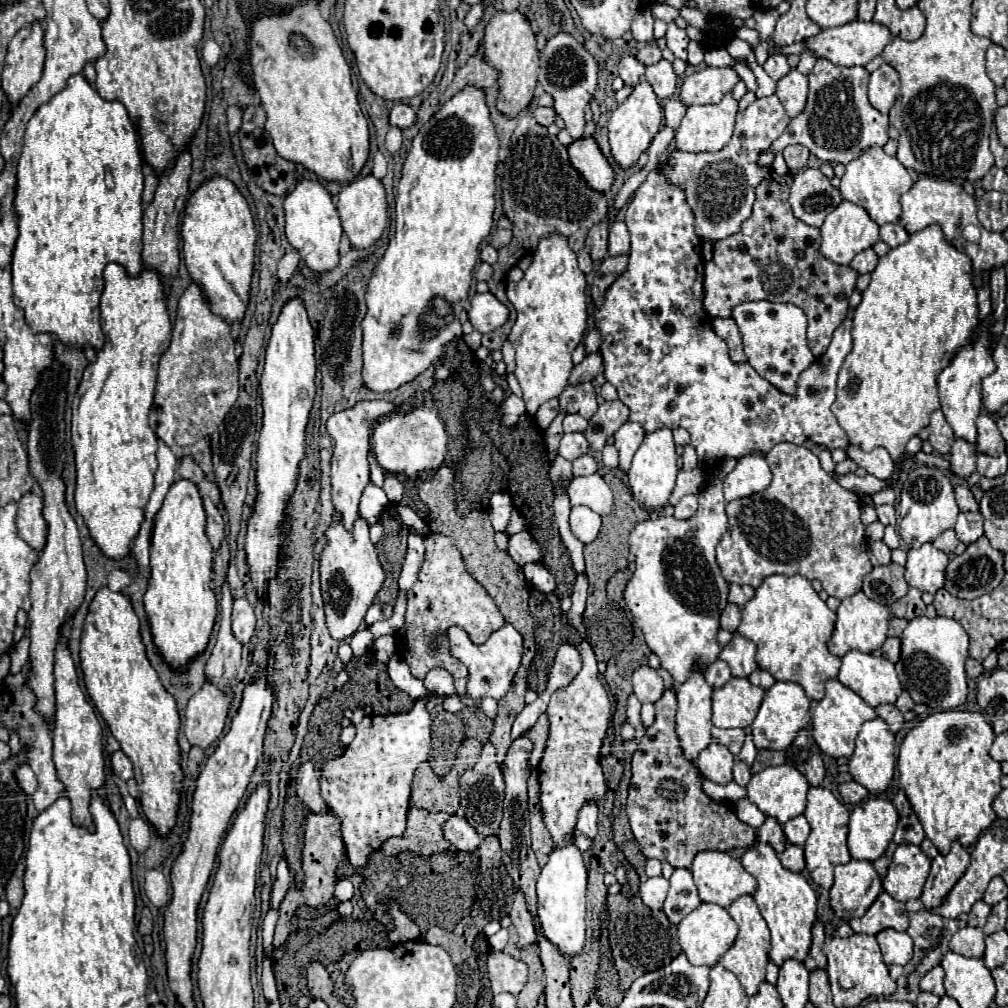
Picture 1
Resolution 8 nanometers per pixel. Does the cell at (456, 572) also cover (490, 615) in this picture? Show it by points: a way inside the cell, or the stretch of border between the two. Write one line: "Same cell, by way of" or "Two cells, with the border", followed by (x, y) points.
Same cell, by way of (478, 613)

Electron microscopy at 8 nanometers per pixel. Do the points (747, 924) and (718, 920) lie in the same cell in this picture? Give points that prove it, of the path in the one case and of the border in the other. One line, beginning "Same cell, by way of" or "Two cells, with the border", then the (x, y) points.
Two cells, with the border (718, 964), (720, 957), (730, 949), (738, 934), (738, 924), (732, 919), (728, 910)

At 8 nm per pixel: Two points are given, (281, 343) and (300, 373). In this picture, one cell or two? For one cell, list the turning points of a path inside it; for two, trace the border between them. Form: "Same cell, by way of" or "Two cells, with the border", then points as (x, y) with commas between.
Same cell, by way of (284, 362)

